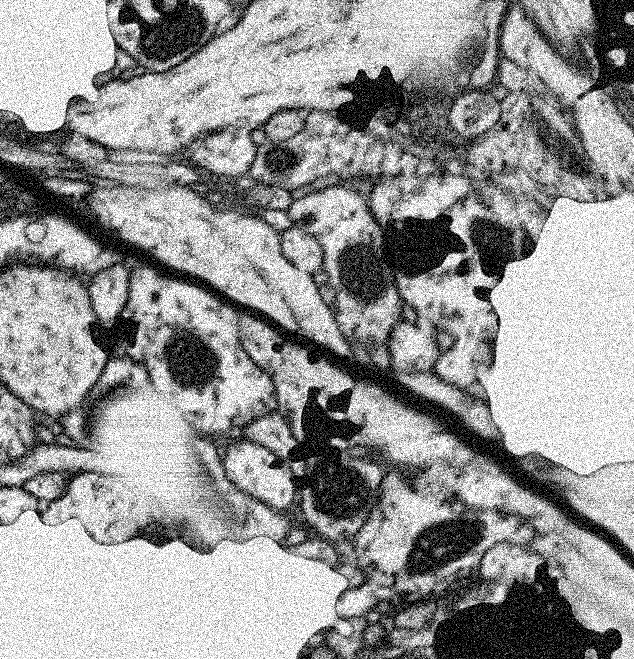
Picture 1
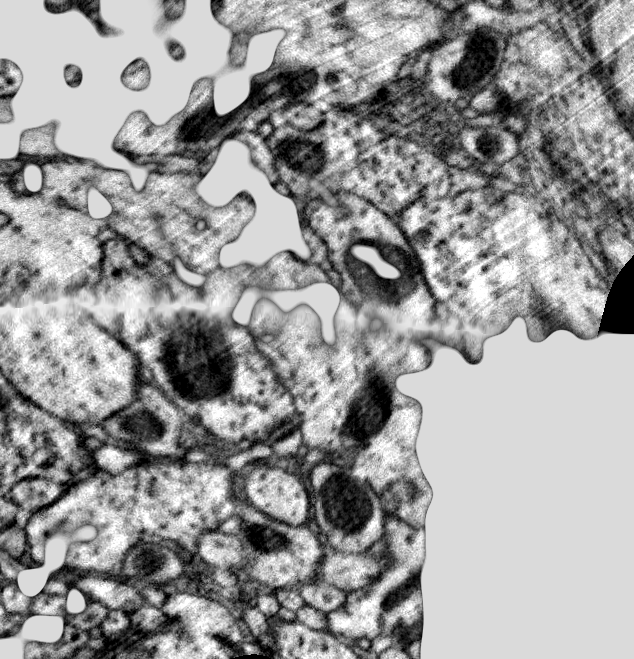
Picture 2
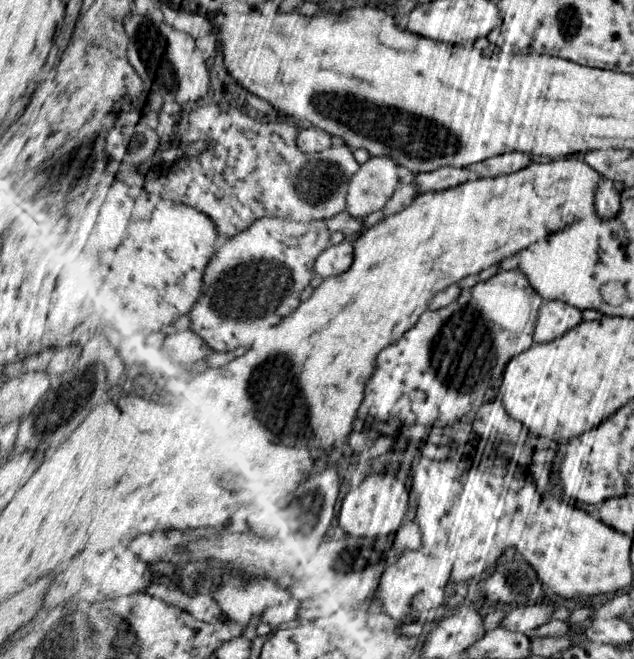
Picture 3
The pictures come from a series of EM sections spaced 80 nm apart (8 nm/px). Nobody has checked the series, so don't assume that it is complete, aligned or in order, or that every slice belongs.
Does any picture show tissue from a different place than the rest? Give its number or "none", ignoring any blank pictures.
none

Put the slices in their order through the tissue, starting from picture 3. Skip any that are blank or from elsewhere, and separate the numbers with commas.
3, 2, 1

